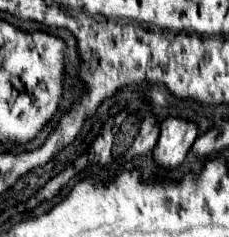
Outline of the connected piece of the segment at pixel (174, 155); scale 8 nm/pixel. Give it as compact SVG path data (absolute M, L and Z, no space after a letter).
M165 117L161 121L161 135L153 149L153 159L157 169L173 171L177 169L191 145L197 139L197 125L193 121L181 117Z

